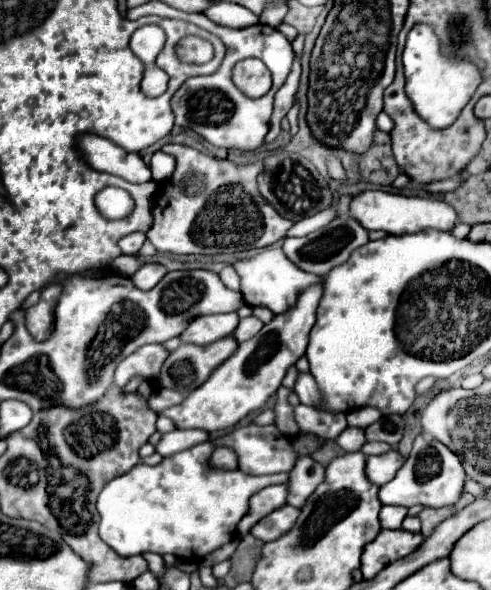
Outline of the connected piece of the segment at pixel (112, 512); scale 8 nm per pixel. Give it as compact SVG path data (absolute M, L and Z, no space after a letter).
M209 440L196 444L188 450L164 458L156 466L138 464L130 472L110 480L100 496L98 496L98 512L100 512L100 538L120 556L132 556L142 552L156 554L174 554L176 558L188 562L200 562L206 554L224 546L236 536L236 526L242 516L248 512L248 500L256 492L266 486L288 482L288 474L272 474L272 476L250 476L240 470L222 470L210 466L210 458L214 447Z

